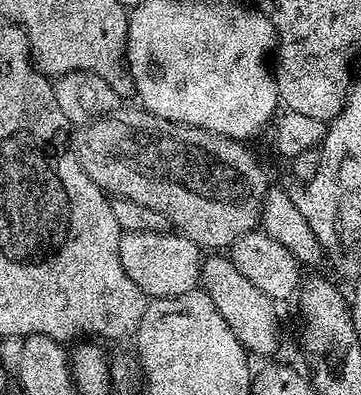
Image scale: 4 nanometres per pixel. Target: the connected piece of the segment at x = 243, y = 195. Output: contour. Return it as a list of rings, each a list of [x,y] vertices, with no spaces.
[[[142,107],[135,109],[116,108],[114,113],[106,113],[104,117],[96,117],[94,121],[88,121],[86,125],[78,130],[79,133],[73,137],[73,152],[81,163],[85,175],[97,183],[97,187],[112,198],[124,197],[133,203],[141,203],[141,207],[153,207],[153,211],[161,211],[170,219],[172,226],[183,236],[187,237],[194,245],[198,245],[203,251],[223,251],[232,245],[237,238],[246,233],[252,232],[256,228],[257,222],[261,217],[261,198],[267,194],[269,182],[263,174],[261,166],[255,162],[255,157],[246,148],[244,142],[235,141],[231,137],[219,137],[216,133],[209,133],[205,129],[197,129],[194,125],[178,125],[175,121],[166,121],[157,115],[148,113]]]

